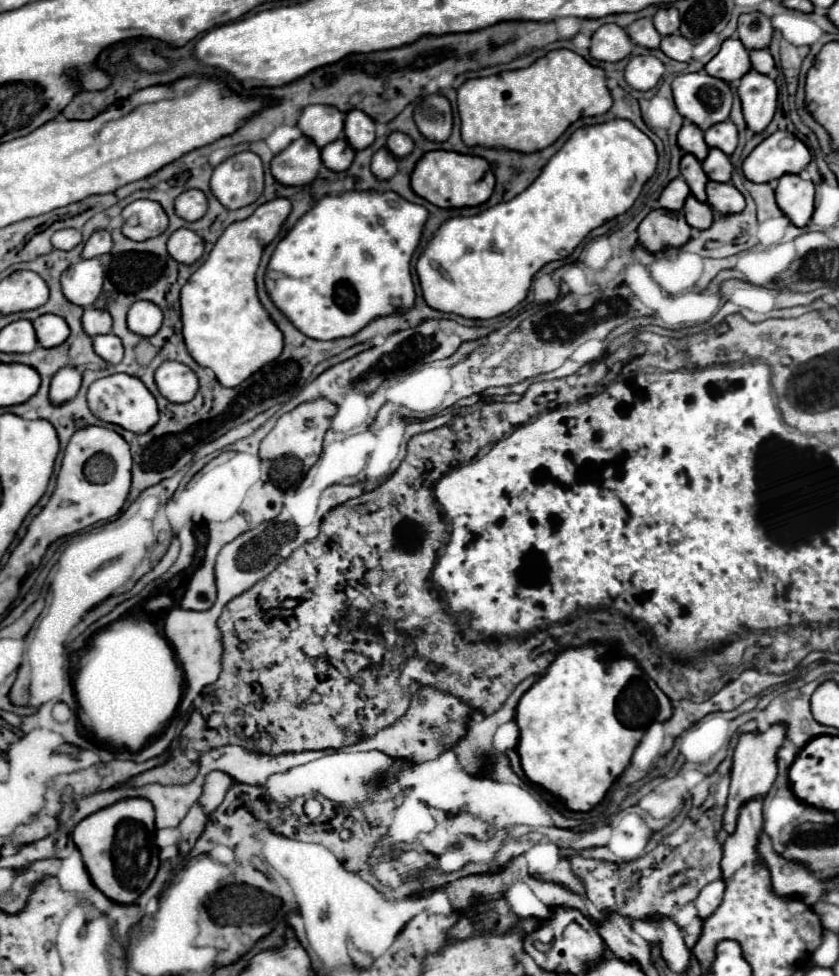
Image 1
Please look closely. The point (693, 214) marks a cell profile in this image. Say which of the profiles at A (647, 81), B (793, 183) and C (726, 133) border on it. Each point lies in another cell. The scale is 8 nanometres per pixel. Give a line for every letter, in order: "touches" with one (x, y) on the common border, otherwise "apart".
A: apart
B: apart
C: apart

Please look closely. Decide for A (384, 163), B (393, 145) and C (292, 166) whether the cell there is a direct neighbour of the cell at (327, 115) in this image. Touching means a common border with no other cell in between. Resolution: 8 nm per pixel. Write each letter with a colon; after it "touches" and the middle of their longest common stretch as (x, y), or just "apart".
A: apart
B: apart
C: touches (312, 141)

